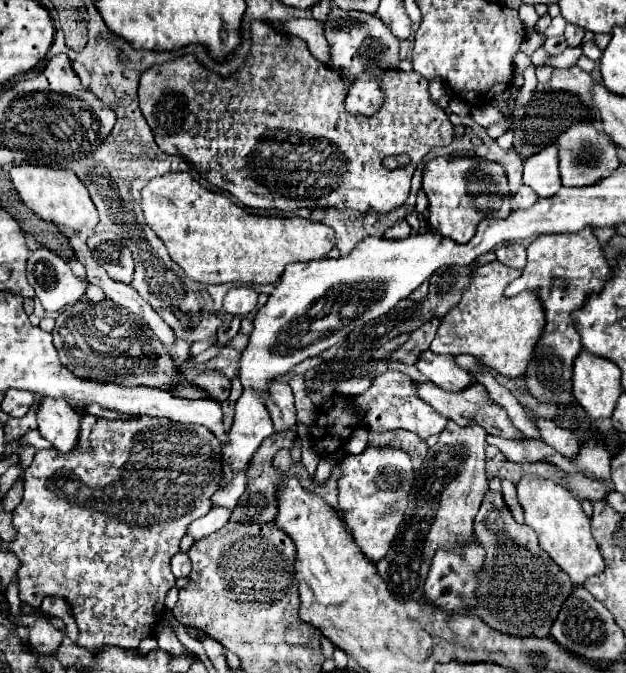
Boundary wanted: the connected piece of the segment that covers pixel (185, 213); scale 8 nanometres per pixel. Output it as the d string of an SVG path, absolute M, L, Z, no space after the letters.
M187 172L153 178L141 192L147 224L165 242L169 256L201 284L275 284L291 262L325 258L335 246L335 230L305 218L259 216L235 206L227 196L203 188Z

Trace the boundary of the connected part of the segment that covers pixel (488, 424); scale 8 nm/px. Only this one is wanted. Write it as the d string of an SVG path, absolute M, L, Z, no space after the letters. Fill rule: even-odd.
M413 382L413 388L417 392L417 396L421 400L425 400L427 404L431 404L441 416L445 418L453 418L457 424L467 424L469 420L477 420L489 434L497 434L501 438L521 438L521 432L515 432L515 426L511 424L505 408L501 408L499 404L491 402L485 394L485 388L481 384L473 384L469 388L463 388L459 392L449 392L439 388L433 382ZM517 434L517 436L515 436Z

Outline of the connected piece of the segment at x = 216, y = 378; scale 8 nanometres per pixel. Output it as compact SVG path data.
M207 370L195 376L195 382L209 392L211 398L215 400L227 400L229 398L229 390L231 390L231 382L217 370Z

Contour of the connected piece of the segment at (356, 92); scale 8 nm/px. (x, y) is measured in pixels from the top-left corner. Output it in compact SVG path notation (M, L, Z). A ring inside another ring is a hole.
M333 8L325 22L325 38L329 42L331 58L329 70L339 74L341 78L349 80L349 88L345 94L345 110L351 114L373 116L385 102L385 92L381 88L381 76L387 70L399 68L399 38L381 24L375 14L355 12L355 10L341 10Z

